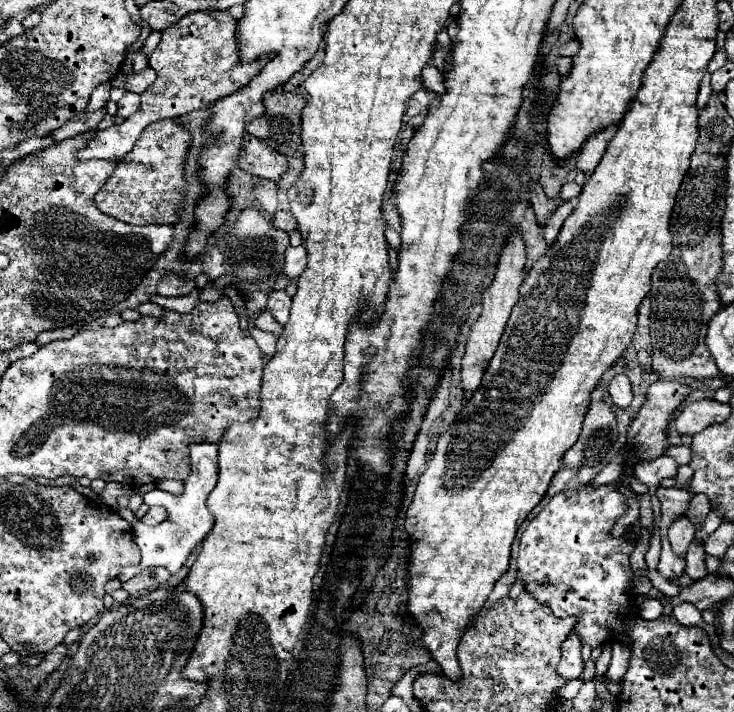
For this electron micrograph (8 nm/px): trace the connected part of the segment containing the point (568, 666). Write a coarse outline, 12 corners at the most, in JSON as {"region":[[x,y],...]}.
{"region":[[576,631],[562,643],[558,675],[580,679],[584,661]]}

